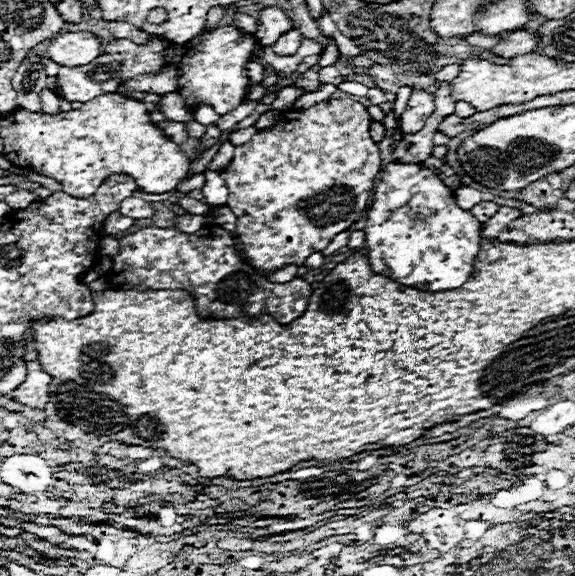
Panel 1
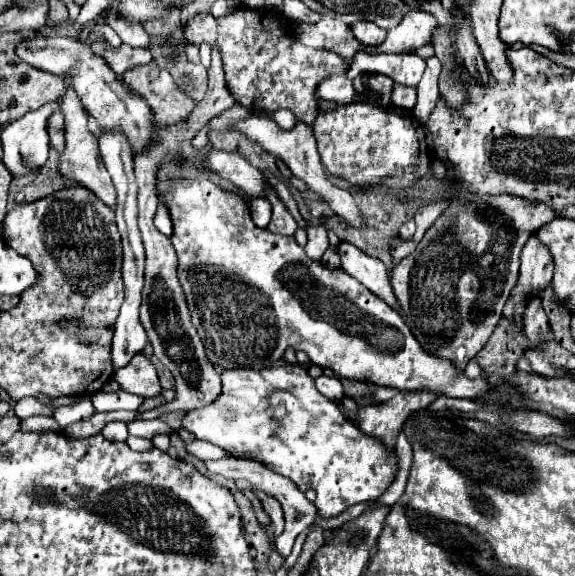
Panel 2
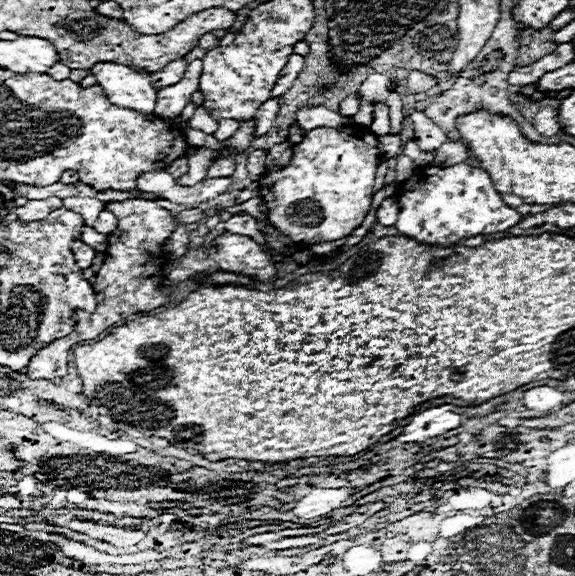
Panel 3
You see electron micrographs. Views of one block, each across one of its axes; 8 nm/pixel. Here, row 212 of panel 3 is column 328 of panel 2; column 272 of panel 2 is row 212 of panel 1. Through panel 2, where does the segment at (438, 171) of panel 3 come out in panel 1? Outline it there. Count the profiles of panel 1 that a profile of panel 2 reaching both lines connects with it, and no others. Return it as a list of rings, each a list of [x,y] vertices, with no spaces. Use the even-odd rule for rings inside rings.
[[[392,162],[382,170],[382,178],[374,188],[374,204],[366,218],[366,248],[368,258],[378,274],[386,274],[396,282],[414,286],[424,292],[442,292],[460,288],[472,274],[474,258],[482,244],[482,222],[478,222],[470,210],[462,210],[456,204],[454,192],[422,164]]]

